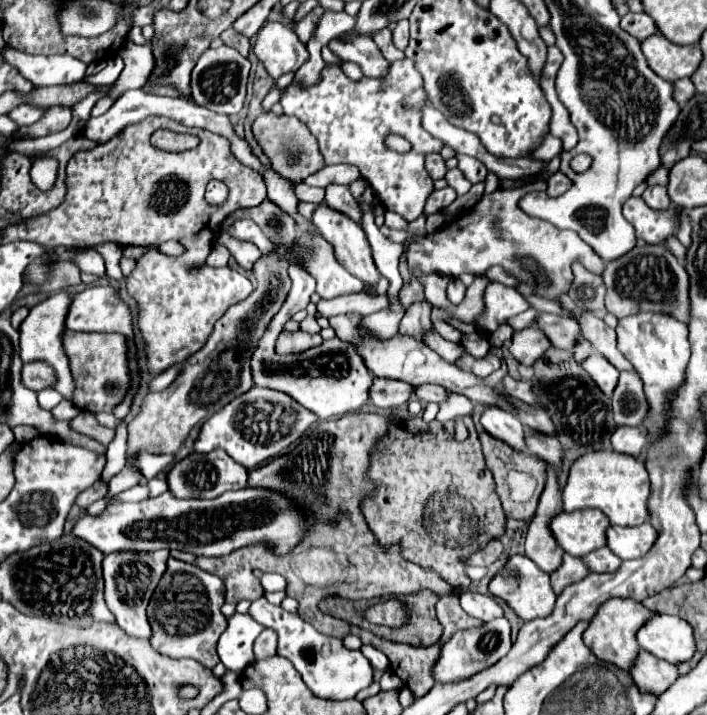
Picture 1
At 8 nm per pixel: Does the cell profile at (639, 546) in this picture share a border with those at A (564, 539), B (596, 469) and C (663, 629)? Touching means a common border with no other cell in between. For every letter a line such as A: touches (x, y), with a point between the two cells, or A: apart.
A: touches (605, 535)
B: touches (630, 525)
C: apart

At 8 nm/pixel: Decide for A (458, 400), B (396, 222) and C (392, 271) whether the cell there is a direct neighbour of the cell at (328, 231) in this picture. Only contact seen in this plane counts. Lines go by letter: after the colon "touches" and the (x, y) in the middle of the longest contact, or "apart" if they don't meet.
A: apart
B: apart
C: touches (372, 253)

